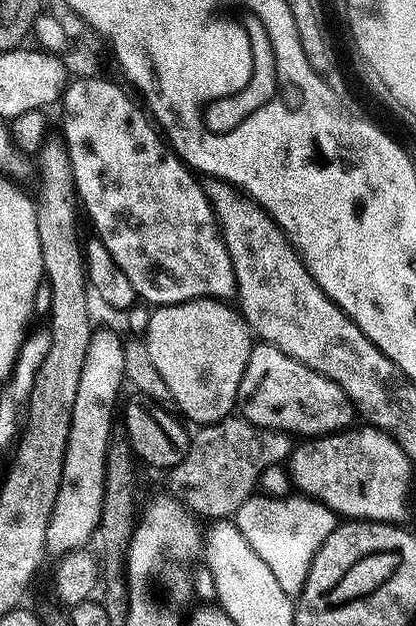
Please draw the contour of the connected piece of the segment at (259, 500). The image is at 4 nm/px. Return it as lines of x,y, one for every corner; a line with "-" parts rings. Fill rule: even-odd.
254,494
243,502
243,506
239,506
235,523
243,538
247,538
251,550
267,562
279,586
283,586
290,598
296,598
301,595
307,582
315,554
334,535
335,513
309,494
293,494
286,499

